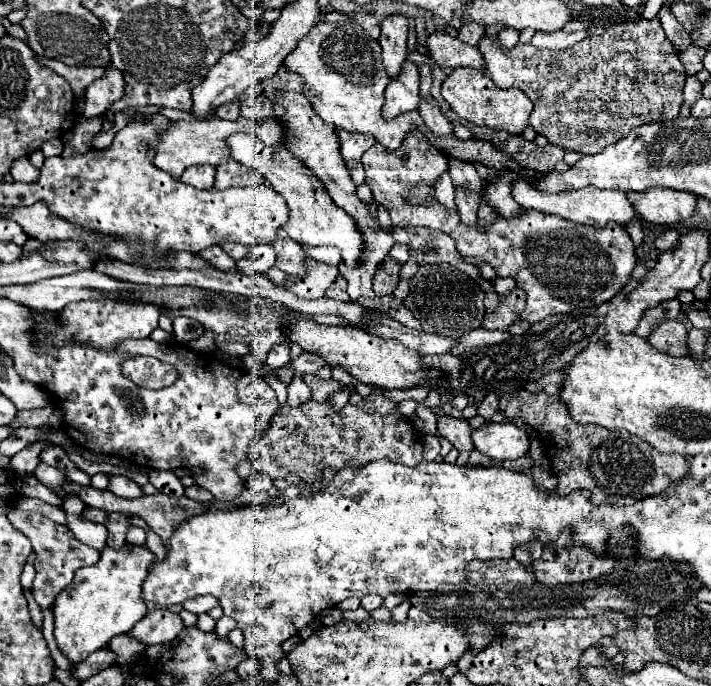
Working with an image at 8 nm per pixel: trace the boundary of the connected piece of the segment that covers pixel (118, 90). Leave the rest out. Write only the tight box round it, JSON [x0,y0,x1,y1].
[82,64,124,116]

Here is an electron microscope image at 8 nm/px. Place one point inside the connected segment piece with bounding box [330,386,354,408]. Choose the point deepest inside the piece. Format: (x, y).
(340, 398)

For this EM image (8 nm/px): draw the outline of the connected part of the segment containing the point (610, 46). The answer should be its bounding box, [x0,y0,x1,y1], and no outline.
[478,18,686,154]

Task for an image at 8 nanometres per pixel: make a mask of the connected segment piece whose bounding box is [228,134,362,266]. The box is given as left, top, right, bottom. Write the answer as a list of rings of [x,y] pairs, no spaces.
[[[232,134],[228,138],[228,148],[236,162],[258,170],[270,182],[270,186],[284,196],[290,208],[290,218],[284,224],[284,230],[292,240],[310,246],[336,246],[340,248],[342,260],[348,266],[358,266],[358,258],[362,254],[362,234],[358,232],[356,222],[332,202],[324,184],[320,184],[320,180],[316,180],[316,176],[312,176],[312,172],[308,172],[308,168],[304,168],[304,164],[300,164],[300,160],[288,152],[288,148],[266,146],[256,136],[248,134]]]

